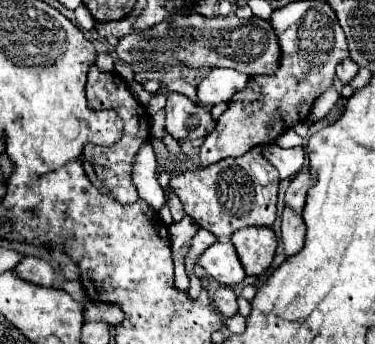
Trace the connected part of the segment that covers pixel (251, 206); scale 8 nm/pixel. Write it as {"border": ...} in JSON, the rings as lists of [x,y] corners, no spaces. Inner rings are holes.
{"border":[[[265,144],[253,146],[239,158],[225,158],[203,170],[179,172],[169,186],[183,202],[183,210],[199,224],[217,236],[219,242],[229,242],[231,234],[245,226],[271,226],[275,220],[279,174],[263,156]]]}

